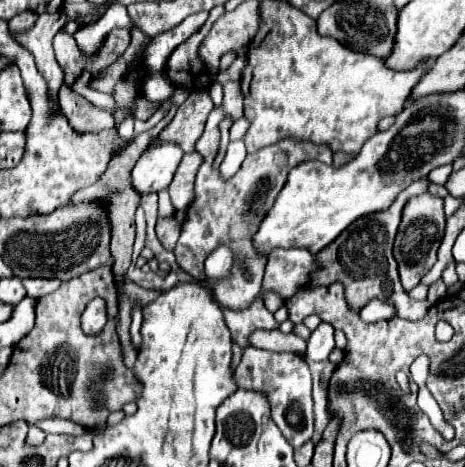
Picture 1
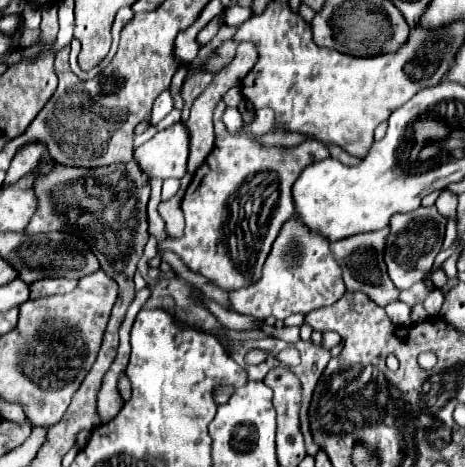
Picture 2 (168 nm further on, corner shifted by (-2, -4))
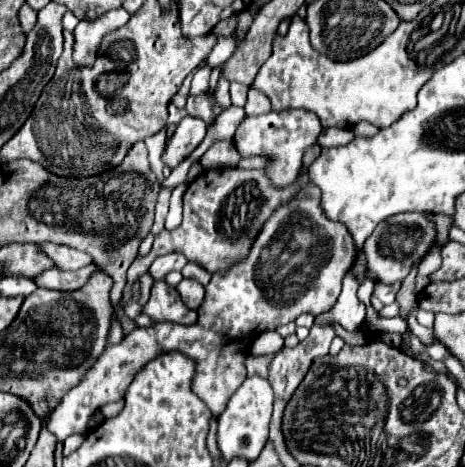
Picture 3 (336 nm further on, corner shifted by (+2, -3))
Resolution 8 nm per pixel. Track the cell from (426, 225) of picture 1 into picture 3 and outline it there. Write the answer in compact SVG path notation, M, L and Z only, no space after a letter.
M417 212L417 214L397 214L393 218L387 218L385 222L381 222L377 226L377 230L373 230L373 234L365 240L365 256L367 256L367 264L369 270L385 284L393 284L393 282L401 282L405 278L405 274L409 274L409 270L415 266L417 260L421 260L431 246L437 240L437 228L433 226L433 220L429 218L431 214L425 212Z

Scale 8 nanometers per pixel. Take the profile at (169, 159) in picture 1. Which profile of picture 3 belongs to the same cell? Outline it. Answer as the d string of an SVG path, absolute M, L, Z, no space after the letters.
M185 116L163 146L163 152L161 152L163 164L169 168L177 168L201 144L201 140L205 138L205 132L207 132L207 124L203 120Z

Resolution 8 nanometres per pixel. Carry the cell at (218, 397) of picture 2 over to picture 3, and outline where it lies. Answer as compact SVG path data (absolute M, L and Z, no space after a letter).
M303 184L303 188L299 190L297 198L281 208L277 208L273 212L273 216L265 222L261 234L257 236L249 256L241 262L237 262L227 274L213 274L211 282L205 286L205 302L201 304L199 312L199 320L193 326L183 326L183 324L173 324L173 322L159 322L153 324L149 328L135 328L131 330L121 344L117 346L109 346L105 348L105 352L101 354L101 358L91 366L91 370L85 374L85 378L73 388L69 390L61 404L49 414L49 432L53 432L57 436L59 442L63 442L67 436L71 434L85 434L87 432L87 424L93 416L95 410L99 410L101 406L109 404L109 402L117 402L125 396L127 386L131 384L133 376L155 356L163 354L163 352L171 352L171 350L179 350L183 354L187 354L189 358L197 360L197 374L193 378L193 392L209 406L209 410L219 416L231 394L243 384L243 380L247 378L245 374L245 352L251 344L251 340L265 330L275 330L283 324L293 322L299 314L309 312L313 316L327 312L329 308L333 308L333 304L337 302L339 294L341 294L341 280L347 274L347 270L351 268L353 260L355 260L355 242L351 238L351 234L347 232L345 226L341 226L339 222L331 222L319 208L319 190L311 184Z

